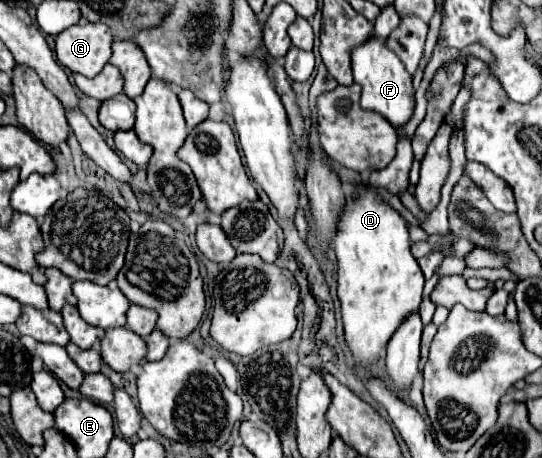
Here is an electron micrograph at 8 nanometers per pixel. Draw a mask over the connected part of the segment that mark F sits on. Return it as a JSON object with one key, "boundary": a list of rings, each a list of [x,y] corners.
{"boundary":[[[371,38],[365,44],[353,48],[351,58],[353,58],[351,60],[353,78],[357,84],[363,86],[361,106],[369,112],[377,112],[377,114],[385,116],[391,122],[391,126],[395,126],[395,128],[407,124],[415,110],[415,90],[411,84],[411,76],[403,68],[397,54],[389,52],[389,48],[385,48],[385,44],[379,42],[377,38]]]}

